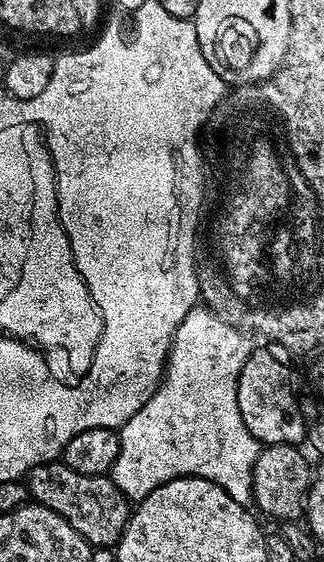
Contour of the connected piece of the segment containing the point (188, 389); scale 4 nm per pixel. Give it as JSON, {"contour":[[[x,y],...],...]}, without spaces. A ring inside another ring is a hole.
{"contour":[[[209,306],[192,308],[187,318],[179,322],[169,344],[160,383],[149,395],[149,401],[119,430],[119,458],[113,464],[111,478],[130,502],[145,500],[151,490],[169,480],[198,476],[215,482],[215,486],[235,498],[235,502],[246,506],[253,504],[253,469],[257,467],[263,445],[249,433],[247,426],[243,426],[243,418],[239,414],[237,383],[251,355],[249,340],[240,330],[236,323],[224,320]]]}

